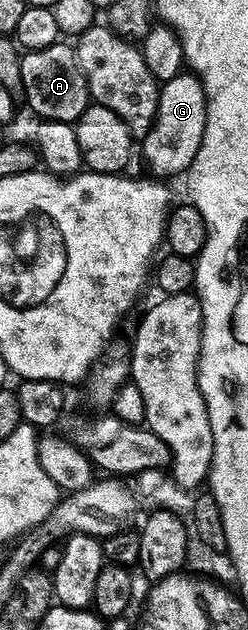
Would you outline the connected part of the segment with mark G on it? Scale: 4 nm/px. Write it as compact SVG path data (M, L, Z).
M182 71L164 81L158 89L157 112L151 130L142 137L139 150L151 168L152 175L170 178L188 171L199 146L202 145L203 132L206 129L206 90L200 77L190 71Z

